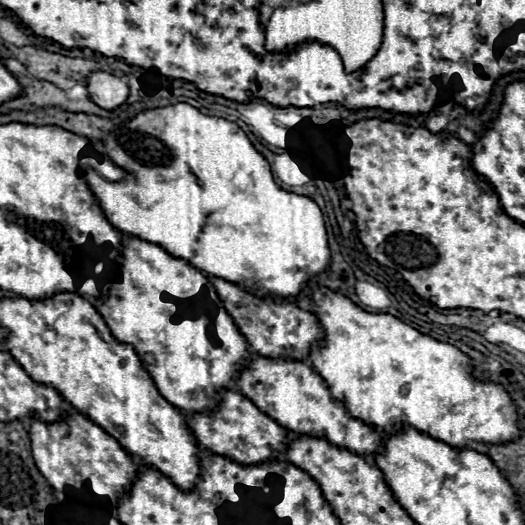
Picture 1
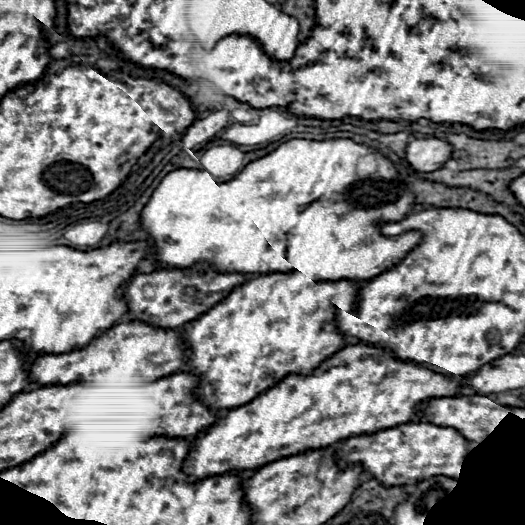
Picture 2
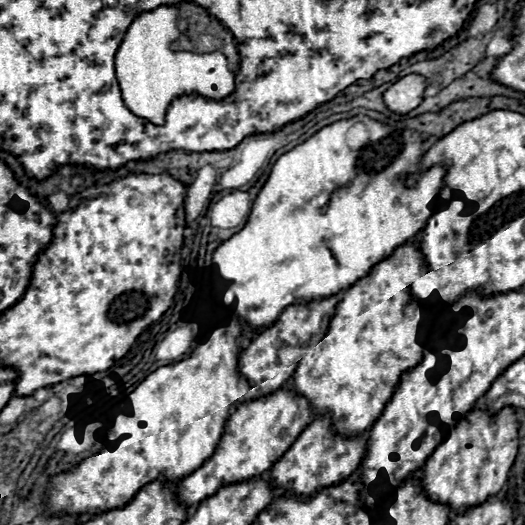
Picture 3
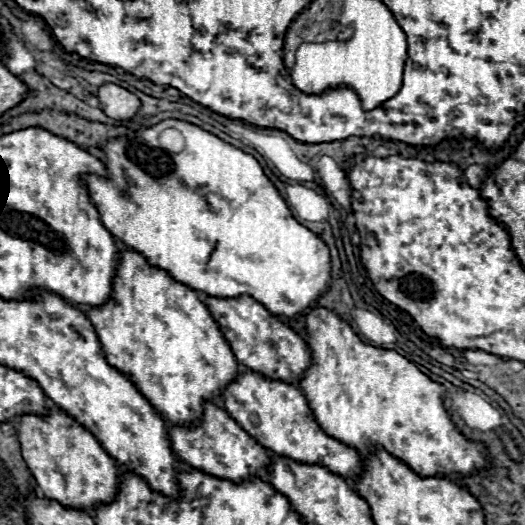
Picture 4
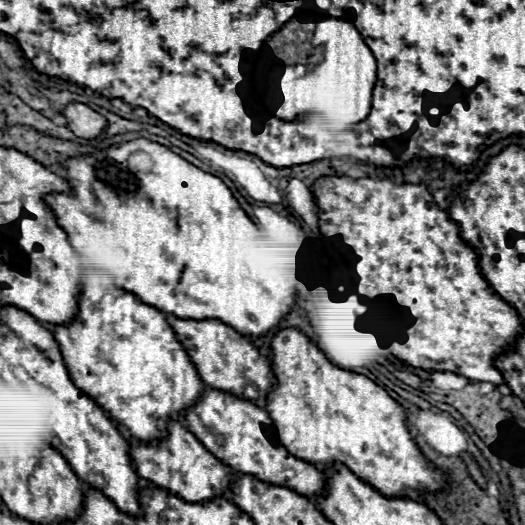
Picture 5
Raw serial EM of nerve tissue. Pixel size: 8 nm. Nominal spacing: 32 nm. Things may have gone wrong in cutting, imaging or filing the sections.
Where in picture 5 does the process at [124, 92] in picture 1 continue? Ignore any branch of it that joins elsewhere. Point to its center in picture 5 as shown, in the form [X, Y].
[88, 124]

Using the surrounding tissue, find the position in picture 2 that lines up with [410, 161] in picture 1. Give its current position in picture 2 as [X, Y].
[99, 95]

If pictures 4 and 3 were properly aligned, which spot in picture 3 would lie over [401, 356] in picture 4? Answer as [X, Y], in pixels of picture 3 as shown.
[152, 373]

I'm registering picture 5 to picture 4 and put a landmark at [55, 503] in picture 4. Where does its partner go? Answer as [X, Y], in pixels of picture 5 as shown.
[22, 524]

